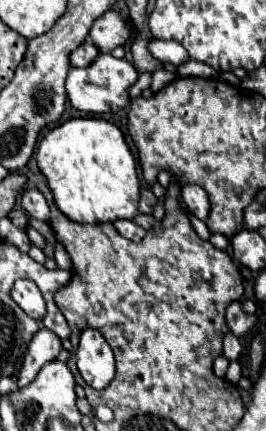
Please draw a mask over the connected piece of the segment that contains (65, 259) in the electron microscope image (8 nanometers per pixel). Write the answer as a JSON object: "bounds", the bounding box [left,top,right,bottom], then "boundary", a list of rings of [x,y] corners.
{"bounds":[54,242,71,270],"boundary":[[[55,242],[54,249],[54,259],[57,260],[57,266],[63,268],[63,270],[71,270],[71,260],[69,260],[69,254],[61,248],[59,242]]]}

